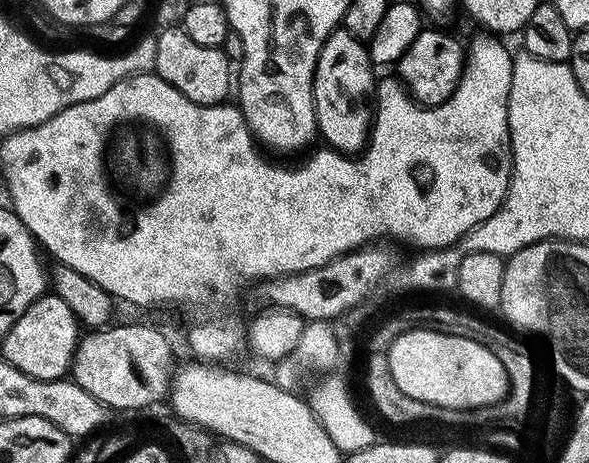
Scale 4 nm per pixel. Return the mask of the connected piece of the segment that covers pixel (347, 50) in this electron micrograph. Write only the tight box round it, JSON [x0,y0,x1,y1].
[313,28,375,156]

